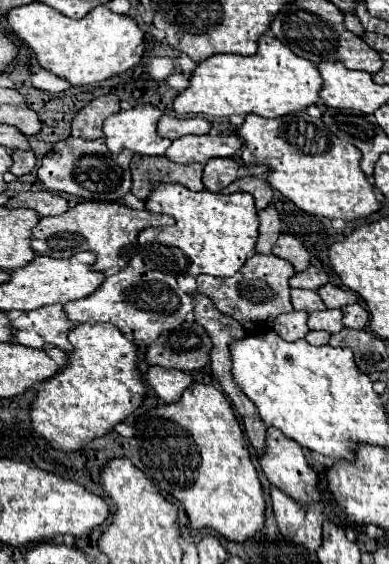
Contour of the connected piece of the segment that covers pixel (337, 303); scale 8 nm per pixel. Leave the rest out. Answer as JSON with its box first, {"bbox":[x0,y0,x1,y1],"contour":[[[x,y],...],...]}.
{"bbox":[317,285,357,309],"contour":[[[323,285],[319,291],[317,291],[325,303],[327,309],[341,309],[345,305],[353,305],[357,303],[357,295],[349,289],[343,289],[343,287],[337,287],[337,285]]]}

